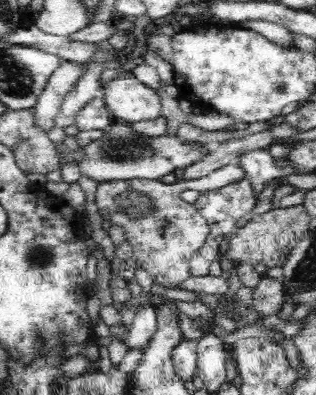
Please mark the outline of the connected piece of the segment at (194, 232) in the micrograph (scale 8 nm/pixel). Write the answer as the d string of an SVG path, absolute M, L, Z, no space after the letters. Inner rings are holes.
M227 164L199 180L181 180L174 184L143 179L103 182L96 189L96 205L105 221L109 220L125 230L127 242L134 249L132 258L137 260L139 268L145 268L155 278L155 284L175 288L190 276L189 261L203 247L210 234L207 219L193 204L181 199L181 192L197 190L202 193L243 180L249 180L243 168Z

